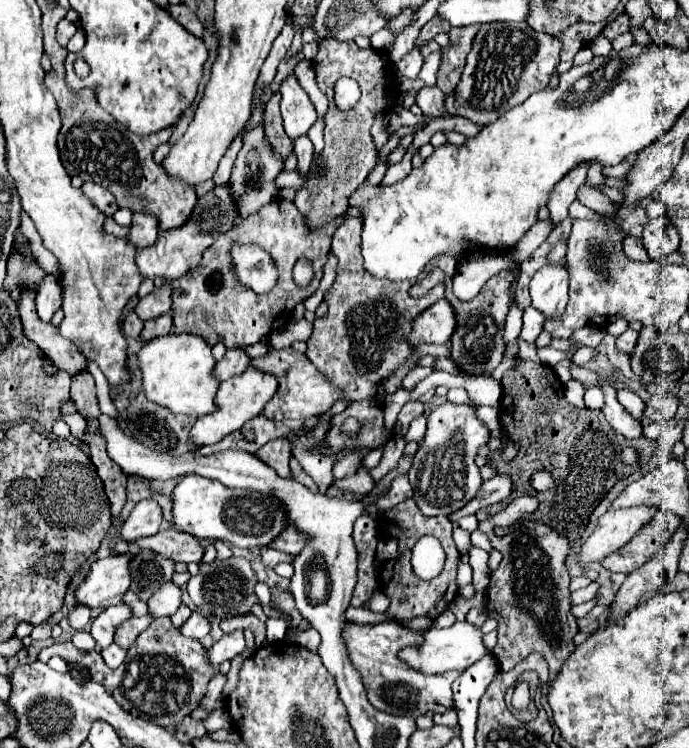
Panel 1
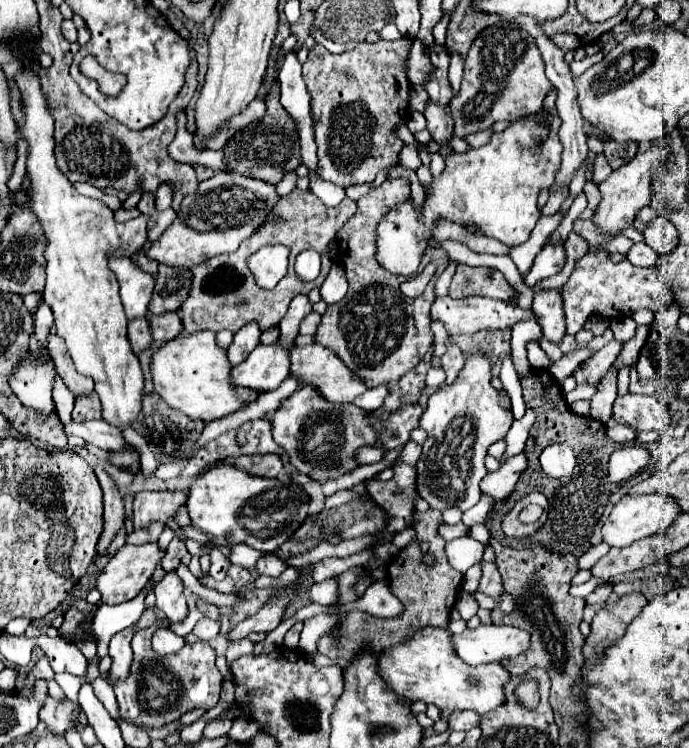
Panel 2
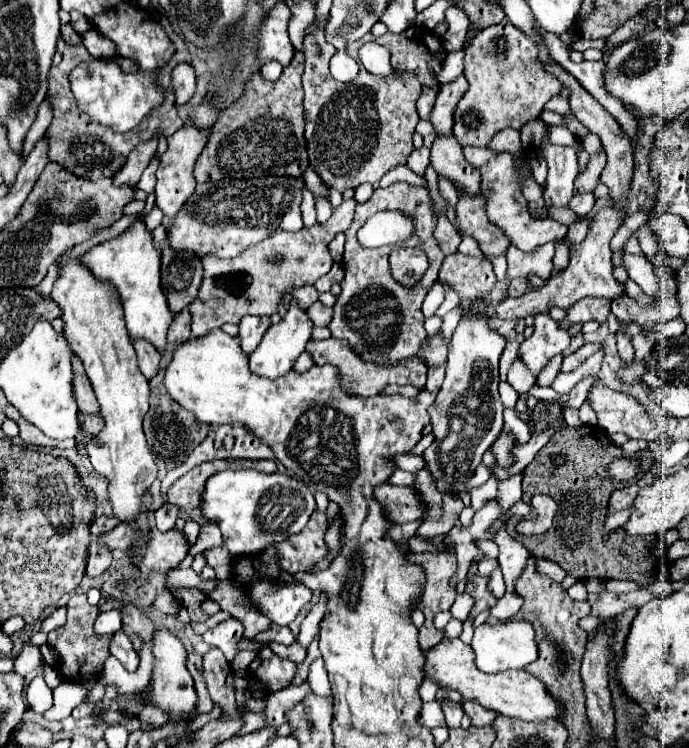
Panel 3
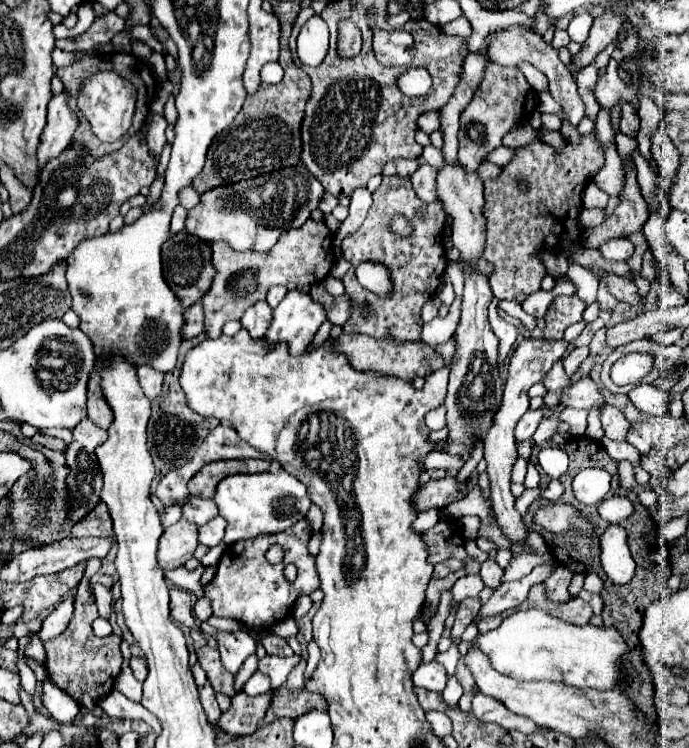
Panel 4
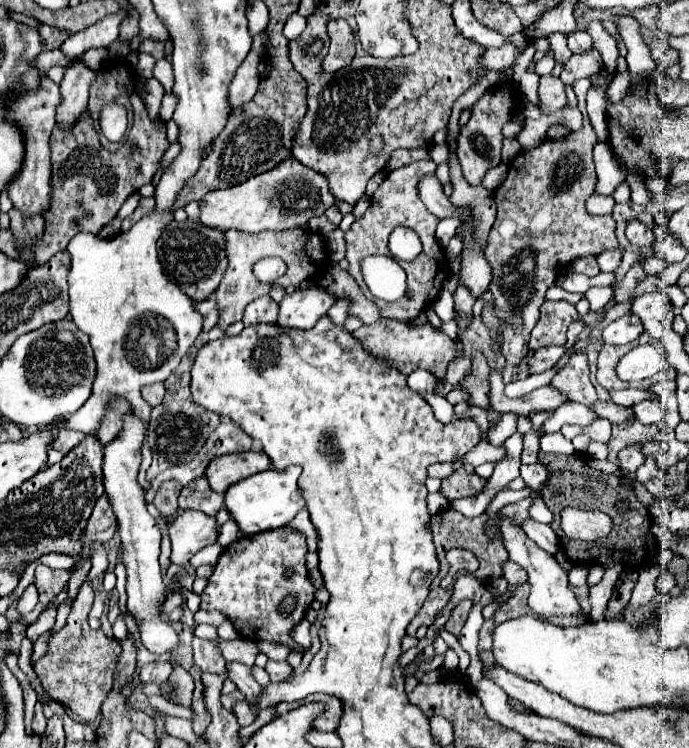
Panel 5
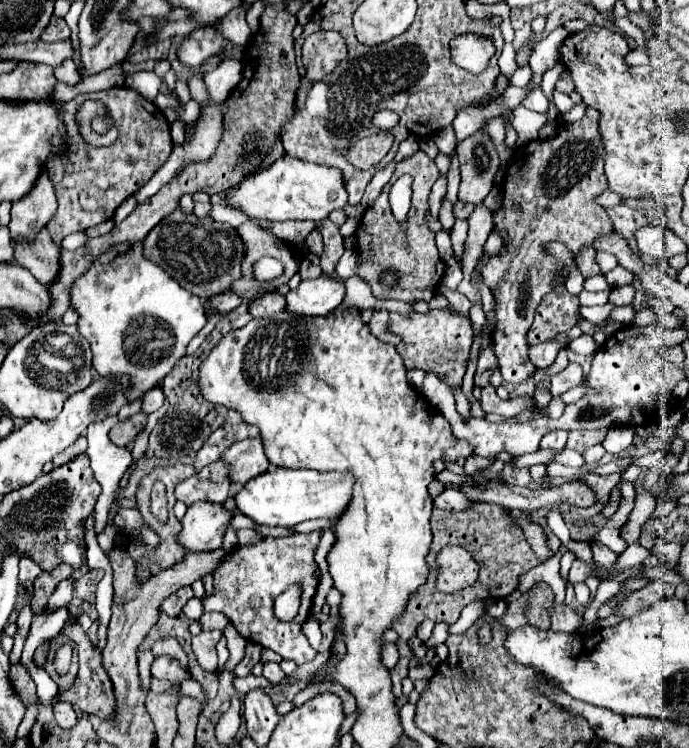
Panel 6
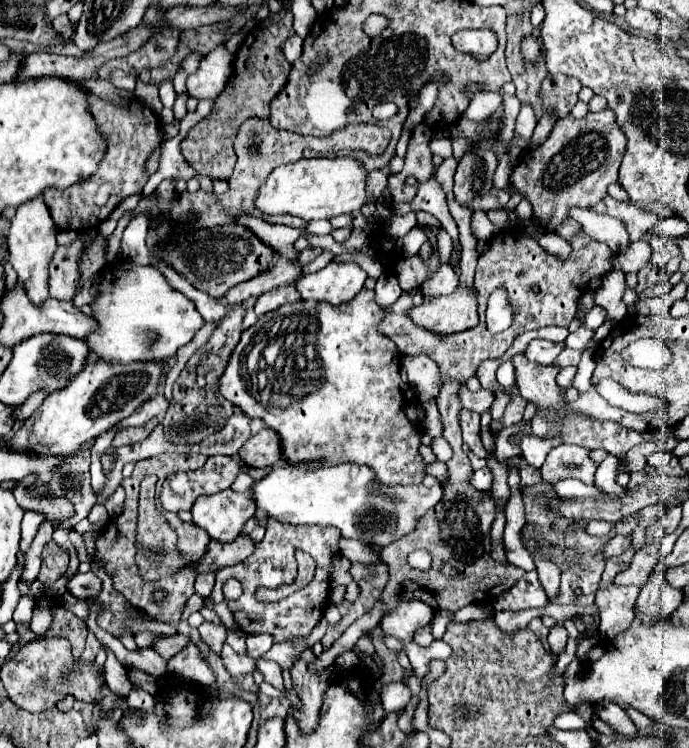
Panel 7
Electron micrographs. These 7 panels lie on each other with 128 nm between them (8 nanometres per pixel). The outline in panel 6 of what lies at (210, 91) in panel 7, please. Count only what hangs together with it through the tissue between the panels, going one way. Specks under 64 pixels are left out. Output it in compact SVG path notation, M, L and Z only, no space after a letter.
M190 100L190 102L184 104L184 114L178 114L176 120L188 124L188 122L192 122L192 120L198 120L198 116L200 116L200 106L198 106L194 100Z

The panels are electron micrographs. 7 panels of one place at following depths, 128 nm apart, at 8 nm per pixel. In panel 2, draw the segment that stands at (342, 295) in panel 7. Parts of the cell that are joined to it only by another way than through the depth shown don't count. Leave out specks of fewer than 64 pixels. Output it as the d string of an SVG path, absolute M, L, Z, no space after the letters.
M280 342L256 346L248 360L232 368L230 382L240 388L250 388L258 394L276 390L288 376L288 352L290 350L282 348Z

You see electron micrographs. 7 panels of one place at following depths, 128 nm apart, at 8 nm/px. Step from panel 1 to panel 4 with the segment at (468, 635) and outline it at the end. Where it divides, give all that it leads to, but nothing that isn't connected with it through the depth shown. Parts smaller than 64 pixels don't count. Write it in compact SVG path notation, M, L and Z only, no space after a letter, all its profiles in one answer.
M518 610L512 616L508 616L498 628L478 634L472 642L460 642L460 655L464 656L470 646L480 648L490 658L492 668L496 668L500 674L512 676L516 680L564 680L566 684L572 684L576 688L596 688L596 690L608 690L616 688L622 676L622 654L624 654L624 640L620 640L620 632L616 628L594 628L590 624L586 626L572 626L564 624L564 620L556 620L548 616L542 610Z

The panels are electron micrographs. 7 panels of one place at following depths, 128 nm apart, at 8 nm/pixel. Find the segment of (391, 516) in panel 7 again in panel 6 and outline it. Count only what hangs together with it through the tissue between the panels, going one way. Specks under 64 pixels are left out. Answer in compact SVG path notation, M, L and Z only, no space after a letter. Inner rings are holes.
M274 468L248 480L242 490L236 492L236 508L256 524L266 526L296 526L304 520L326 518L334 520L348 506L352 494L352 476L338 472L316 472L316 470L290 470ZM446 488L438 498L436 498L438 508L442 510L452 510L452 512L464 512L472 506L472 502L456 488Z

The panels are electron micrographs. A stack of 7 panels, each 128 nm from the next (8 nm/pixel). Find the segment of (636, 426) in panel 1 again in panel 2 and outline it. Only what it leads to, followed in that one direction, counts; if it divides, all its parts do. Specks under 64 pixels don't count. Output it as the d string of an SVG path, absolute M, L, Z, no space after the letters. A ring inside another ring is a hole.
M638 326L638 328L636 328L636 334L624 344L624 348L622 348L620 356L616 358L616 362L612 364L612 368L620 370L620 368L624 368L624 366L634 364L636 358L638 358L640 348L644 346L644 340L648 338L648 332L650 332L650 326ZM610 418L606 422L606 430L610 434L610 438L614 438L616 442L632 442L636 438L636 430L628 424L622 424L622 422L616 422L614 418Z

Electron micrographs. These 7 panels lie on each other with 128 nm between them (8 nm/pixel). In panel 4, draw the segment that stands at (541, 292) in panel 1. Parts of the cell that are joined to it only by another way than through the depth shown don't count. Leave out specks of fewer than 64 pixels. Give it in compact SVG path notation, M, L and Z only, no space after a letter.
M524 338L512 358L510 358L510 368L508 368L508 380L504 386L504 396L502 396L502 406L494 416L494 424L488 432L488 436L484 438L484 458L488 462L488 476L490 476L490 490L492 490L492 504L494 504L494 512L498 518L500 528L504 530L504 534L514 542L510 552L512 554L520 554L520 552L530 552L522 542L528 534L528 530L522 524L522 516L516 512L514 502L516 498L512 496L510 490L510 474L512 468L518 460L518 452L516 452L516 440L514 440L514 428L518 424L518 420L522 418L524 412L528 412L530 408L530 398L528 398L528 388L536 382L540 382L544 378L544 374L552 368L552 364L560 358L564 358L568 352L568 342L566 340L546 340L546 338Z

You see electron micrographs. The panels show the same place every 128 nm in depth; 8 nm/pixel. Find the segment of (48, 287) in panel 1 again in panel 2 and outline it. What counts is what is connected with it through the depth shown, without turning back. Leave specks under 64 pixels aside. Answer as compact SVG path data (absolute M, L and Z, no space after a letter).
M42 302L40 308L38 308L38 312L36 312L36 336L38 336L38 340L40 340L40 344L42 344L44 350L46 350L46 336L50 332L52 324L54 324L52 310L50 310L50 306L46 302Z

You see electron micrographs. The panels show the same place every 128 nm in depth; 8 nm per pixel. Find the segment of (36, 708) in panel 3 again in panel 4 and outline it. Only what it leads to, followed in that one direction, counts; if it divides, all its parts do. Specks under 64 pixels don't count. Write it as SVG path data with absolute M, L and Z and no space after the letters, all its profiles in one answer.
M48 676L42 682L40 700L42 700L42 706L46 708L46 712L50 714L50 718L54 718L56 722L62 722L62 724L70 724L76 718L76 714L80 712L76 700L72 700L66 692L60 692L60 688L56 688L56 684L52 684L52 680L48 680Z

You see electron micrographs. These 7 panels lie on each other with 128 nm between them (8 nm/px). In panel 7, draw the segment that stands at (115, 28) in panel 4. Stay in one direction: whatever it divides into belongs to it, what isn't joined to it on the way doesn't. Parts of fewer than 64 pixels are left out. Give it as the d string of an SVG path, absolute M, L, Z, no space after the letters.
M62 14L62 16L58 16L58 18L54 18L54 30L62 36L62 40L68 40L70 36L72 36L72 24L70 24L70 20L68 20L68 16L66 14Z

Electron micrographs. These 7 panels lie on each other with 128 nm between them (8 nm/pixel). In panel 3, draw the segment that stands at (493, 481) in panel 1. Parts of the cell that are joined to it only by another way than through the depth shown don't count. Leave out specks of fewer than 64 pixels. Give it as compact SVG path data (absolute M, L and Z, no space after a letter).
M554 424L552 428L540 432L540 434L534 434L534 436L532 436L528 442L524 442L524 444L518 444L518 442L516 442L516 446L512 448L512 458L514 458L512 466L508 466L508 468L496 466L496 468L494 468L494 476L502 482L502 480L508 480L508 478L514 476L514 474L520 474L520 472L532 462L532 458L536 456L536 452L550 440L550 436L552 436L554 430L556 430L556 424Z

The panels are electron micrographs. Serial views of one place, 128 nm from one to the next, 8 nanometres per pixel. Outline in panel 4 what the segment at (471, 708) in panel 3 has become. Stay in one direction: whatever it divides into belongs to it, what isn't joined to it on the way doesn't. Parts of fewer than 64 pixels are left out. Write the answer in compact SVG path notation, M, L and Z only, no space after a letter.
M476 692L474 694L474 716L478 718L478 720L484 720L484 722L496 722L496 724L500 724L502 728L506 728L506 730L510 730L510 728L518 728L520 732L534 732L536 728L540 728L540 726L536 726L532 720L528 720L528 718L524 718L524 716L516 716L516 714L512 714L510 710L506 710L506 706L504 704L500 704L498 700L494 700L494 698L490 698L490 696L484 696L484 694L480 694L480 692Z

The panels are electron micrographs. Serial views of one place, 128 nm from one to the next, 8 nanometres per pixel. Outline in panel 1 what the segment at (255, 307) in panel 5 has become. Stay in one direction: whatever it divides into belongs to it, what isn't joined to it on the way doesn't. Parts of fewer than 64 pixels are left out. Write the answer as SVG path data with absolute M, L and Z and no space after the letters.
M232 348L232 350L226 350L226 354L220 362L216 362L214 376L220 382L224 382L228 378L234 378L234 376L242 374L248 366L250 366L250 358L242 352L242 348Z

